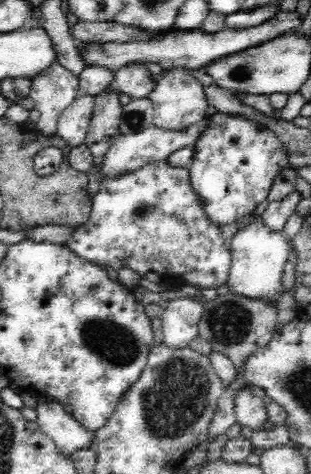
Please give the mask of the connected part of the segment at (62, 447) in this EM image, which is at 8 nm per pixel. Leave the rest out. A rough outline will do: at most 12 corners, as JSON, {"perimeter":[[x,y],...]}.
{"perimeter":[[40,397],[37,424],[64,455],[93,447],[60,402]]}

